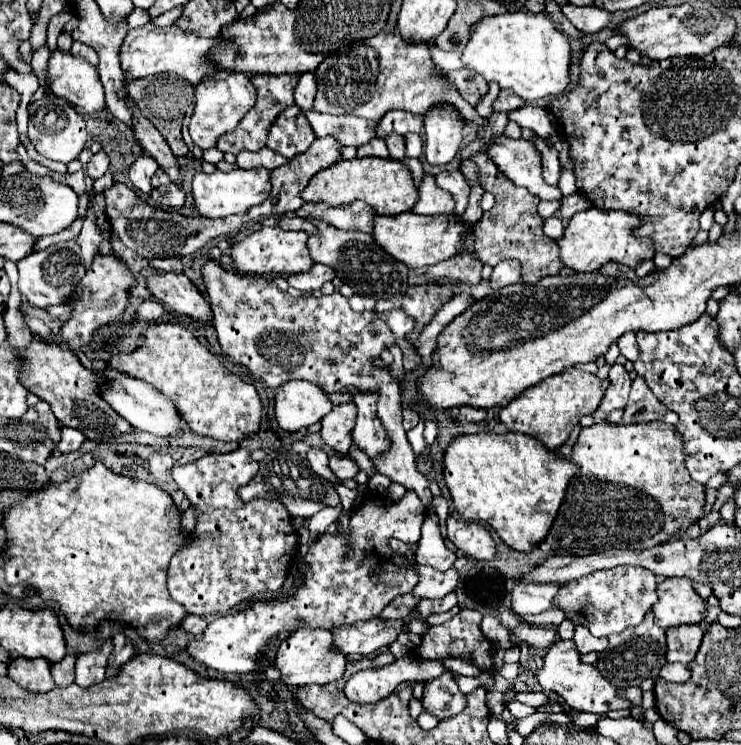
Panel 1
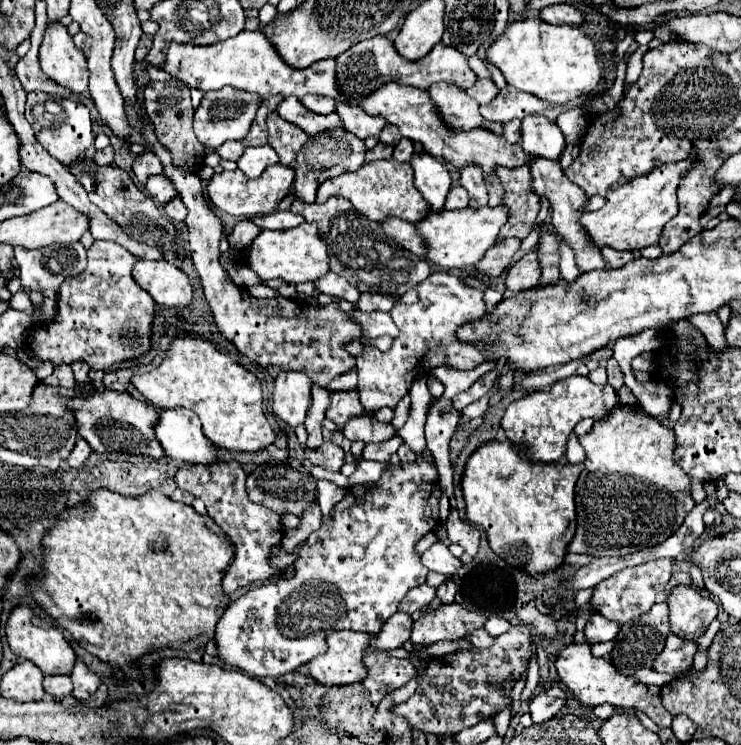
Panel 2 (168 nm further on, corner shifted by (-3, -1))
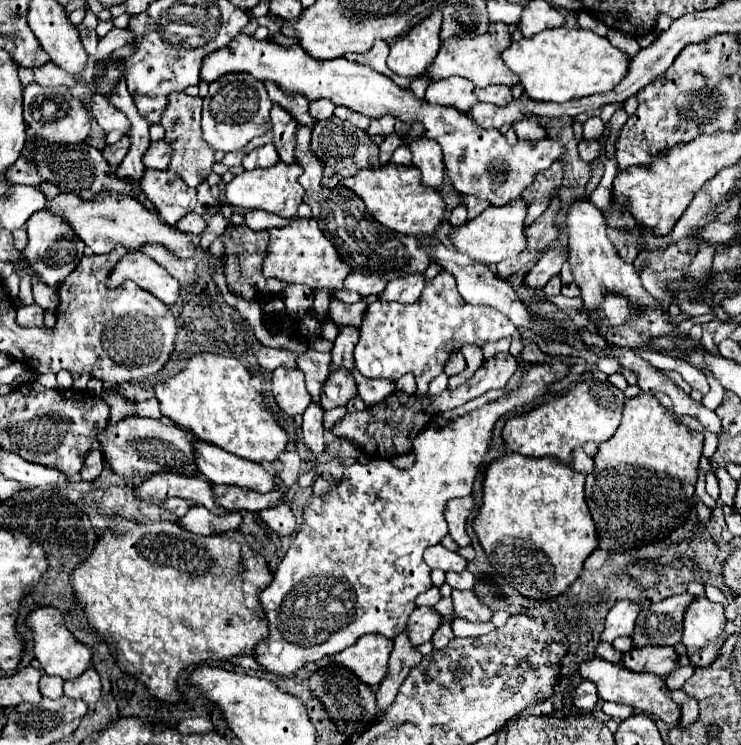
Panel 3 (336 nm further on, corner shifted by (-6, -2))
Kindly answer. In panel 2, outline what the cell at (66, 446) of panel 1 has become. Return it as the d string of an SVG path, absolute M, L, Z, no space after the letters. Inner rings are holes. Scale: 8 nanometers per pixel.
M80 438L80 440L76 442L76 448L72 450L70 458L66 460L66 466L70 466L70 468L80 468L80 466L88 460L90 454L92 454L92 448L88 446L88 442L84 442L84 438Z

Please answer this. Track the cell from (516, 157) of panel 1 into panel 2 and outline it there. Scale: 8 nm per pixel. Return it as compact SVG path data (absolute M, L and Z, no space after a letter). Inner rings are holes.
M534 158L530 162L530 170L532 170L532 180L534 180L534 192L540 198L548 198L552 202L552 226L554 226L556 234L572 246L580 274L606 268L606 262L604 262L600 250L596 250L592 246L592 240L588 238L588 234L584 234L584 226L580 226L580 216L584 214L584 206L588 204L588 196L584 196L584 190L580 190L576 184L572 184L564 176L564 172L556 160Z

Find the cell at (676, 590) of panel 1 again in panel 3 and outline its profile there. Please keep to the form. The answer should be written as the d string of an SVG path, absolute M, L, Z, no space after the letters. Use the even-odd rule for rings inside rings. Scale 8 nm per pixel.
M697 597L683 615L683 639L687 657L695 667L713 663L723 645L723 605L711 603L707 597Z

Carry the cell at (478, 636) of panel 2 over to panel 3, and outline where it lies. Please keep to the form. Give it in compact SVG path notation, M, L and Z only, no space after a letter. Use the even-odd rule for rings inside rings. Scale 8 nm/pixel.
M455 619L453 621L455 637L477 637L477 635L491 633L493 629L495 629L495 625L491 621L489 623L471 623L471 621L465 621L465 619Z

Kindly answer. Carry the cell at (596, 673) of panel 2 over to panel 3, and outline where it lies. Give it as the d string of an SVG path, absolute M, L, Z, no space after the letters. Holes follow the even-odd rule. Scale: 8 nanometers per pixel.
M593 657L593 659L585 659L579 665L579 675L585 681L591 681L597 685L597 695L603 701L615 701L615 703L623 703L623 705L631 705L641 713L647 715L655 715L659 717L663 723L667 723L669 727L675 727L679 723L679 713L681 709L677 707L677 703L661 689L663 687L663 679L657 675L649 675L649 673L635 673L629 671L621 665L615 665L611 661L605 661L601 657Z

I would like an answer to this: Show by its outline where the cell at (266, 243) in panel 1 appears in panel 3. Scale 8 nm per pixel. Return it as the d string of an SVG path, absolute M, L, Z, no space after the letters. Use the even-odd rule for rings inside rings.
M297 219L295 223L281 227L281 229L271 229L269 231L269 245L267 245L267 255L263 259L263 275L265 277L275 277L285 283L301 283L309 285L311 289L343 289L343 279L351 273L351 267L347 267L341 259L339 253L335 251L333 243L321 233L317 221L311 219Z

